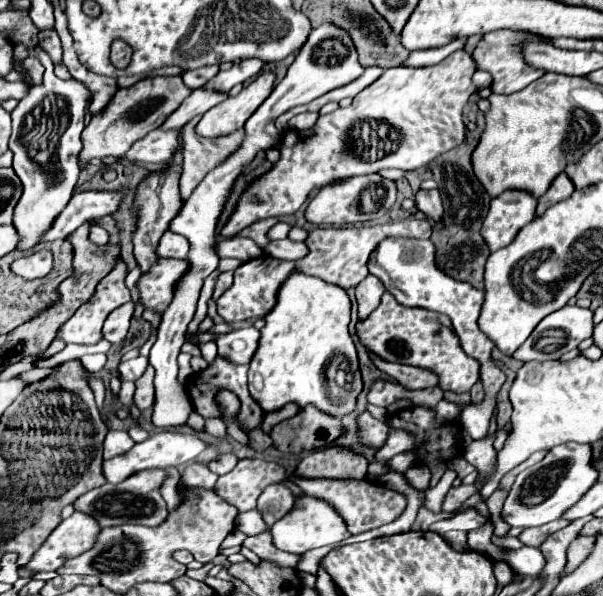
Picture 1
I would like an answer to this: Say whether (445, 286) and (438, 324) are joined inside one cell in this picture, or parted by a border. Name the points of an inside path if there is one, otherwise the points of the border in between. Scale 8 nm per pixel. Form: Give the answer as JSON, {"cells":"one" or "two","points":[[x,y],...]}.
{"cells":"two","points":[[402,306],[421,308],[445,314],[451,319],[454,334],[459,337],[460,346],[466,353]]}

